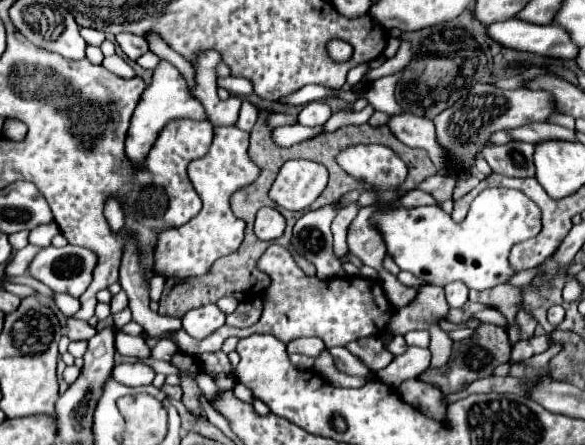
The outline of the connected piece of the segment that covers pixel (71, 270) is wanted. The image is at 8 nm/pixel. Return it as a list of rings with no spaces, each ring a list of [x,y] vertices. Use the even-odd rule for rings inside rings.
[[[47,246],[31,262],[29,274],[53,292],[67,292],[79,298],[93,280],[97,254],[83,246]]]

